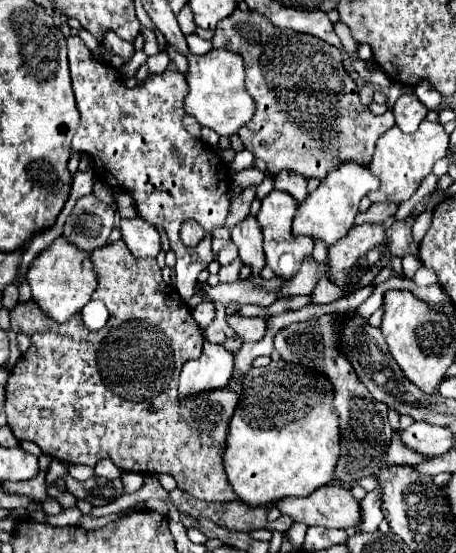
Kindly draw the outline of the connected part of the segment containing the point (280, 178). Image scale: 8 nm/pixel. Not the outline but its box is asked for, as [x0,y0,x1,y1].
[274,171,308,203]

